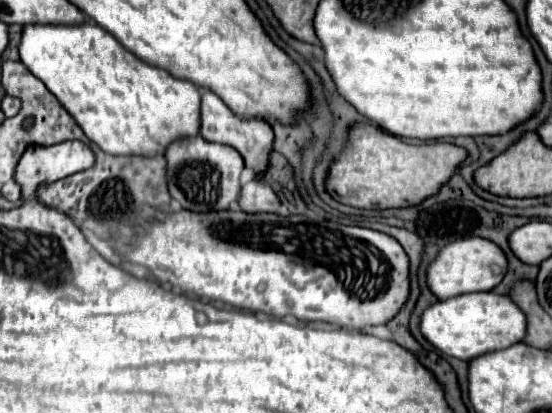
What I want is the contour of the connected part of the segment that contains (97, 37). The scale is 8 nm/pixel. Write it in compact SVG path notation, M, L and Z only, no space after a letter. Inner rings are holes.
M92 21L76 27L26 25L20 59L104 153L156 157L178 137L198 135L200 89L144 63Z

